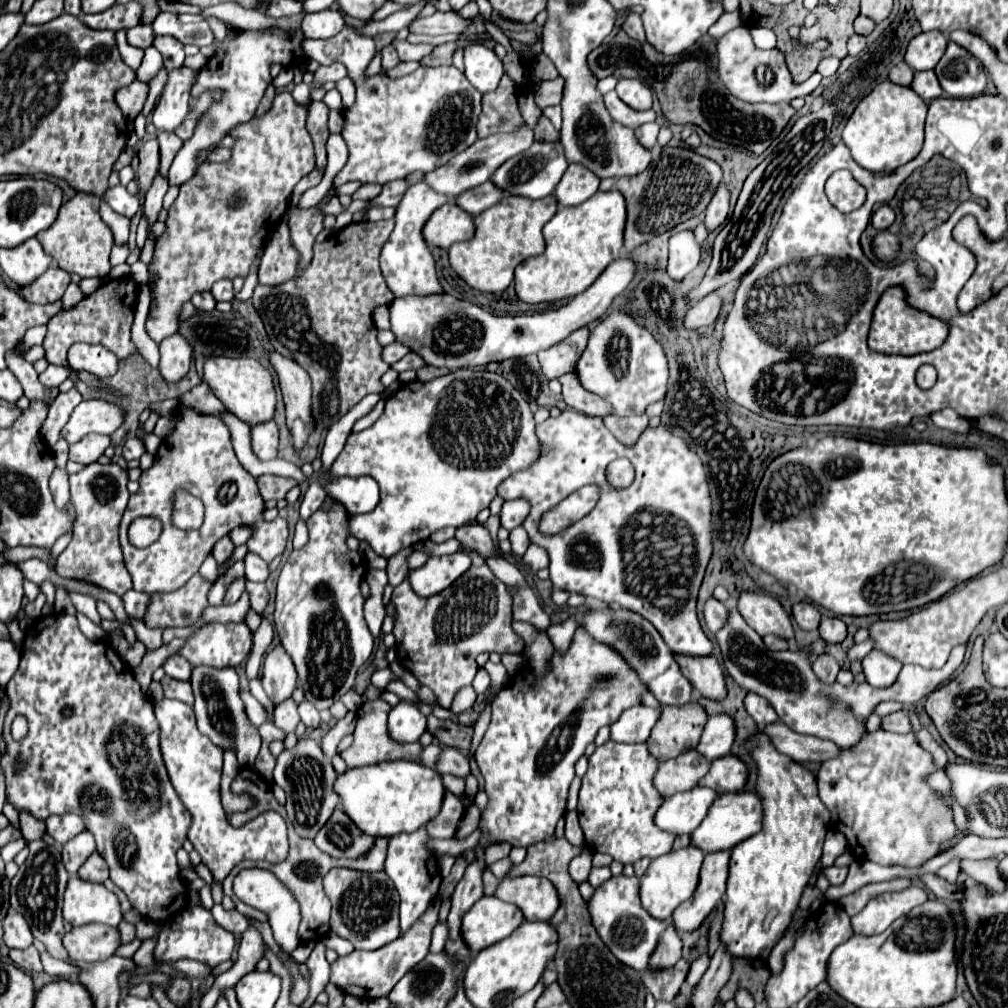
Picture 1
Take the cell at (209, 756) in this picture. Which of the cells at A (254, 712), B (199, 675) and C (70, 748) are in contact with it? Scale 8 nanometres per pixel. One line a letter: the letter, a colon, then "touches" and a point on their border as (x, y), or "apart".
A: apart
B: touches (203, 733)
C: touches (167, 773)

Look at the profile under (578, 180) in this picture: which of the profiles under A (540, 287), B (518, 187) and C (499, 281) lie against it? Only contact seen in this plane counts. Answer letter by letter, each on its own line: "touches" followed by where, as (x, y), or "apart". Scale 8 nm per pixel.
A: touches (579, 204)
B: touches (559, 179)
C: touches (555, 199)

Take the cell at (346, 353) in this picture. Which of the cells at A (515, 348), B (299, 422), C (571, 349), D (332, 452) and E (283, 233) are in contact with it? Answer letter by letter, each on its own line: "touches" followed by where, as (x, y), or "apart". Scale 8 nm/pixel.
A: touches (393, 334)
B: touches (309, 378)
C: apart
D: touches (350, 408)
E: touches (279, 283)

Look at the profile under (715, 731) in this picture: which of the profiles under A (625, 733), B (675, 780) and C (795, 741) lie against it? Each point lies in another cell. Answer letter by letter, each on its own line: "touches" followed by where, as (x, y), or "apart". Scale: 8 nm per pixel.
A: apart
B: touches (702, 755)
C: apart

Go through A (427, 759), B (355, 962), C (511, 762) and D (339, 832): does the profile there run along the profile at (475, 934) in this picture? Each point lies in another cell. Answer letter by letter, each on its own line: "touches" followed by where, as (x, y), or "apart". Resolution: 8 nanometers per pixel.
A: apart
B: apart
C: touches (460, 924)
D: apart

